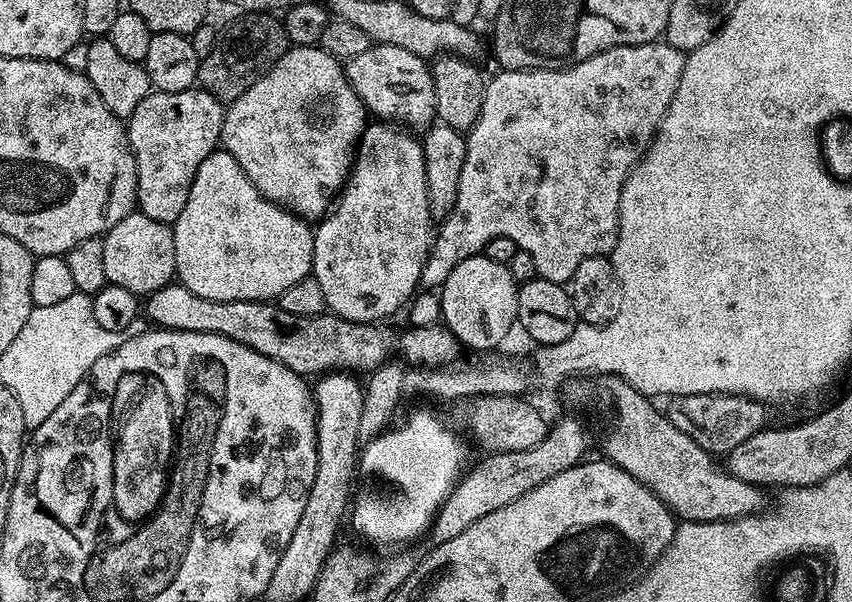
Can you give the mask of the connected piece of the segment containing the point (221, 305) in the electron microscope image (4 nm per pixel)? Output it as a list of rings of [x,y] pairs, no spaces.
[[[179,282],[168,284],[162,290],[147,297],[142,308],[143,315],[153,320],[155,327],[170,332],[197,332],[198,334],[218,334],[230,338],[234,342],[242,342],[242,346],[250,346],[258,354],[270,358],[274,362],[284,364],[299,376],[316,378],[337,370],[351,370],[353,373],[367,374],[389,359],[392,340],[383,332],[383,327],[376,324],[352,324],[341,316],[325,314],[323,316],[303,316],[289,314],[282,310],[279,303],[262,300],[246,302],[214,302],[210,298],[198,298],[189,288]]]

